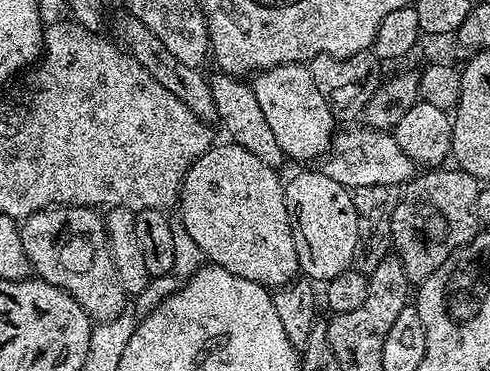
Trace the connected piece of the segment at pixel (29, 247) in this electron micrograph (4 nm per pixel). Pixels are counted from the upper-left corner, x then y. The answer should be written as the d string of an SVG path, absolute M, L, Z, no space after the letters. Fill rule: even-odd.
M49 206L23 219L18 230L24 255L30 260L35 277L62 288L92 319L93 323L114 320L123 312L126 295L118 284L114 260L108 247L108 232L104 229L104 214L91 206Z

